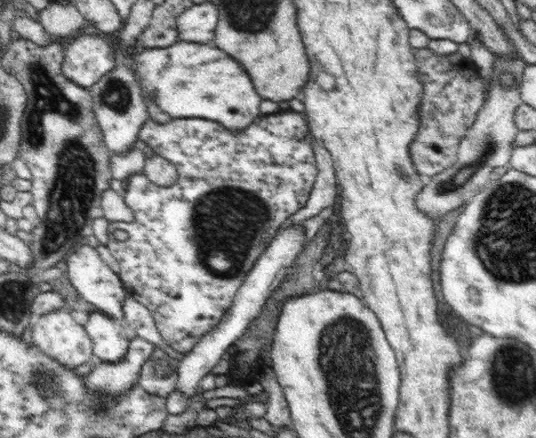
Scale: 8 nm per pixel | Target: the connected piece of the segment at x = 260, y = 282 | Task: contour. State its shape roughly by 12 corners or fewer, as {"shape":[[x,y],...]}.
{"shape":[[282,225],[218,325],[173,361],[189,397],[243,337],[303,250],[302,225]]}

